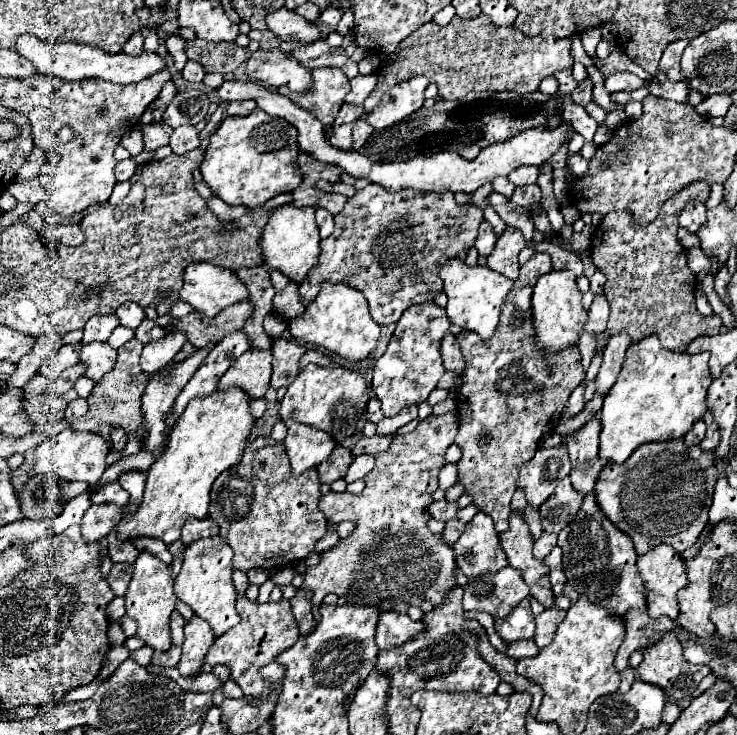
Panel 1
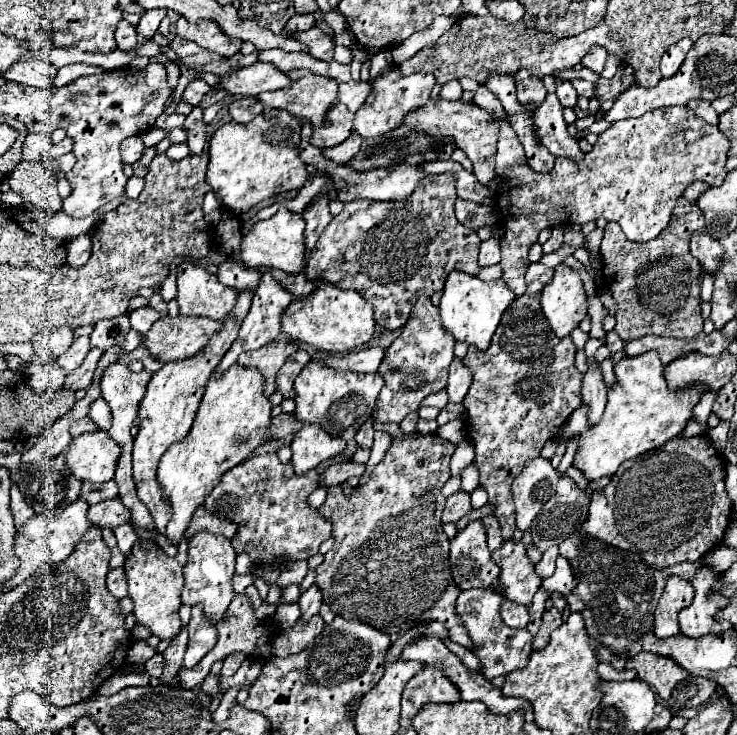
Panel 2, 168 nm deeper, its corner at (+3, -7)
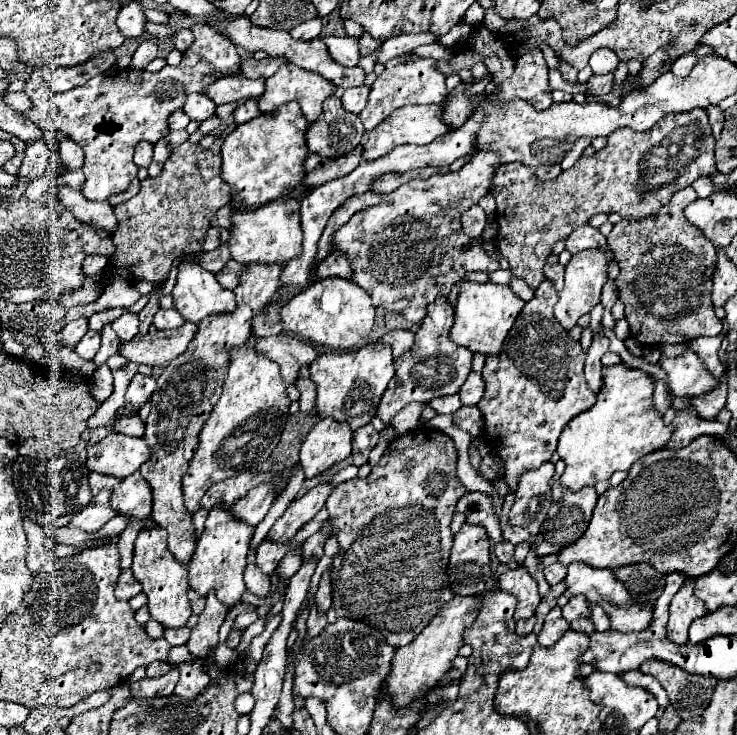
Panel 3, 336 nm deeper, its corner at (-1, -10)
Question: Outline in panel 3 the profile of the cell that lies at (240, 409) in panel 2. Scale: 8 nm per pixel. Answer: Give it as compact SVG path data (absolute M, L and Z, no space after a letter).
M245 344L229 354L229 370L223 382L223 394L213 406L209 420L199 434L199 446L183 474L183 494L185 508L195 514L201 506L201 496L217 482L241 474L245 470L255 470L267 456L275 450L281 430L287 422L291 400L285 394L285 384L281 380L277 364L265 356L257 356L253 348L245 352Z

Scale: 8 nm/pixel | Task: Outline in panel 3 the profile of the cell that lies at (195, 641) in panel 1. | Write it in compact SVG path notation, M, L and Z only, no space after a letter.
M209 592L207 596L207 604L205 610L199 616L197 626L191 630L191 638L187 642L189 652L195 658L207 658L219 644L219 628L225 620L227 608L217 600L217 596L213 596L213 592Z

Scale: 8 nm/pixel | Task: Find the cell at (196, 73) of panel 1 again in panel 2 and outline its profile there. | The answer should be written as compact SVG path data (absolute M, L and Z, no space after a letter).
M195 79L195 81L191 81L191 83L187 85L187 89L185 89L185 93L183 93L183 101L189 103L191 107L197 107L197 105L201 103L203 95L207 95L209 91L211 91L211 87L209 87L203 79Z

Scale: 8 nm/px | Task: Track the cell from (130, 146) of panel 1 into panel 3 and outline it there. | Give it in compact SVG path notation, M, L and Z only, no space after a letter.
M139 142L137 148L135 148L135 156L133 156L135 166L147 168L147 166L151 164L151 154L153 154L153 144L149 144L149 142Z

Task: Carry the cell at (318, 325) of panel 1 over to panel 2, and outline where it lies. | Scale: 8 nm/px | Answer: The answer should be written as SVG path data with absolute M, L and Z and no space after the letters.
M325 281L319 283L311 295L293 299L293 305L289 305L285 317L281 317L281 329L297 343L307 343L329 353L345 353L367 345L373 337L373 307L361 297L361 293L343 291Z

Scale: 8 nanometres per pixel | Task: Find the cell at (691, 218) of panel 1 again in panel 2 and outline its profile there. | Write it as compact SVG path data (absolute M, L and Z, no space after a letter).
M701 233L701 235L695 235L691 239L691 253L699 259L699 263L705 267L705 271L711 275L715 273L715 269L719 269L721 265L721 245L719 241L711 239L707 233Z

